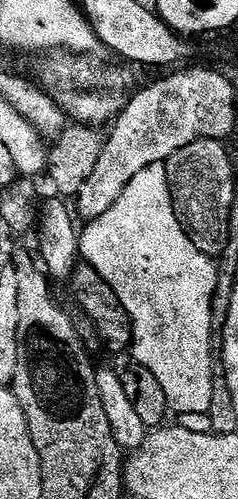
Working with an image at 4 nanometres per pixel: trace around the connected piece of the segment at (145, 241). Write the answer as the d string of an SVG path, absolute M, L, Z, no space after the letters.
M165 164L140 171L140 175L124 187L120 199L85 228L78 238L81 260L96 267L108 287L120 295L120 303L124 303L124 311L128 311L132 319L133 360L156 375L169 408L175 414L210 413L214 405L214 365L216 369L216 357L210 354L210 344L216 341L214 296L218 293L218 269L214 266L217 265L215 258L204 255L204 251L196 251L196 243L188 239L174 210Z

